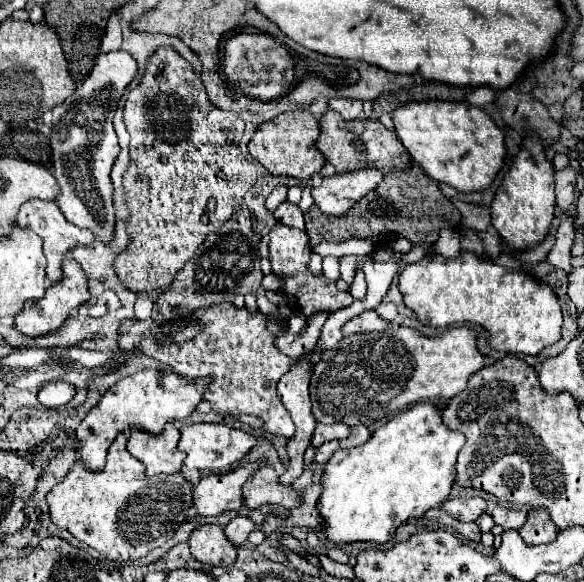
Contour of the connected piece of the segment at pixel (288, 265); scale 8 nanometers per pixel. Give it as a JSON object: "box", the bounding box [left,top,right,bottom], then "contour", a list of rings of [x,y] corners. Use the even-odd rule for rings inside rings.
{"box":[269,224,353,320],"contour":[[[277,224],[271,230],[269,236],[271,236],[271,242],[269,242],[271,256],[269,256],[269,260],[271,260],[273,274],[279,276],[281,282],[283,282],[281,292],[295,298],[295,308],[301,310],[307,320],[311,316],[315,316],[317,312],[331,314],[331,312],[337,312],[341,308],[347,308],[353,302],[353,296],[349,292],[339,292],[335,282],[327,280],[325,276],[313,276],[309,272],[307,264],[309,264],[311,250],[309,250],[309,236],[307,236],[307,232],[297,230],[297,228],[289,228],[289,226],[283,226],[283,224]]]}

